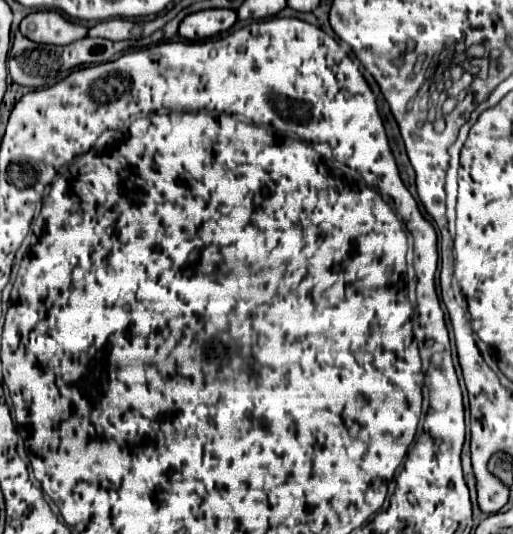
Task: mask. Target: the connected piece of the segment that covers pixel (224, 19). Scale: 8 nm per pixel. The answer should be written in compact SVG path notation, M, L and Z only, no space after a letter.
M212 8L212 10L200 10L194 14L188 14L180 24L180 36L188 40L202 40L216 36L220 32L226 32L236 22L234 10L224 8Z

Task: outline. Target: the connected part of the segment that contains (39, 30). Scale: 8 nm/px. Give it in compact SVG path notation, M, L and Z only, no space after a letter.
M38 10L20 22L20 32L30 40L44 44L70 44L72 40L84 38L88 28L66 20L56 10Z

